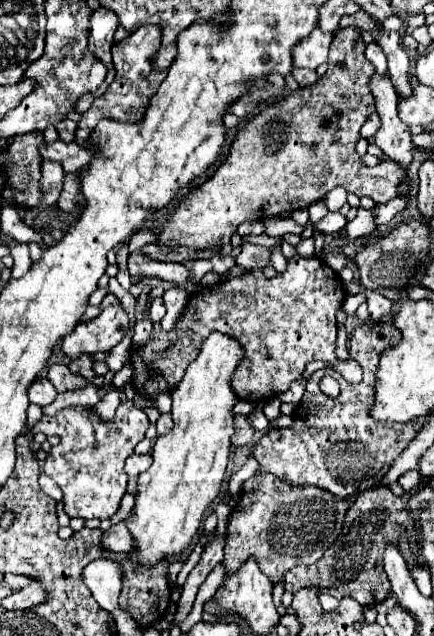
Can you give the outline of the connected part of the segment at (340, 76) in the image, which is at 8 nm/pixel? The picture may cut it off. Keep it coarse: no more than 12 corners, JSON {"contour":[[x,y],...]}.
{"contour":[[357,28],[325,78],[245,120],[157,234],[229,244],[337,186],[375,204],[403,172],[355,150],[375,100]]}

